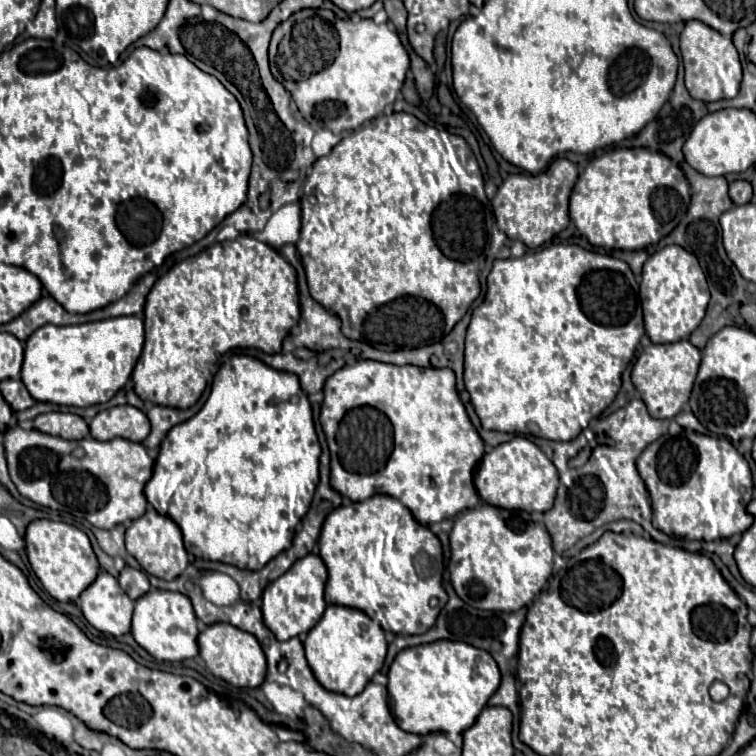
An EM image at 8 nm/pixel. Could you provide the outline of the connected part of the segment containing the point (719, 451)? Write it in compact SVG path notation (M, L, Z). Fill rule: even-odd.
M696 431L664 435L640 453L636 469L652 499L652 523L666 535L714 541L742 535L752 525L746 511L754 489L752 473L748 461L724 437L708 437Z

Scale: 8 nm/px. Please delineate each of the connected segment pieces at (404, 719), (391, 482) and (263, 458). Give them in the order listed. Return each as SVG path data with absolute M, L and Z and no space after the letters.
M436 641L428 645L402 649L396 655L394 663L390 665L387 677L387 690L392 699L396 723L404 731L416 733L416 735L426 735L432 731L444 731L444 733L466 731L468 727L474 725L478 713L482 711L482 707L488 703L488 699L494 695L494 691L500 685L500 671L492 655L462 641Z
M358 361L342 367L326 379L320 423L330 449L330 485L350 501L364 501L376 493L390 495L402 501L426 527L478 505L472 471L484 455L484 441L458 397L452 369L400 367L380 361Z
M234 355L214 375L206 405L192 419L172 427L162 441L144 495L158 513L176 521L188 553L258 571L292 545L296 525L306 515L318 484L320 451L312 407L298 379L270 369L260 359Z

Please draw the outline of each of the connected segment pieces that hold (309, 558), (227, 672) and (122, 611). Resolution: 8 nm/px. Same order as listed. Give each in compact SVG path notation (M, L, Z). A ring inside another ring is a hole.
M306 555L298 559L282 577L272 581L262 595L262 615L266 627L276 635L278 641L288 641L300 633L308 633L326 609L324 601L326 565L318 555Z
M214 623L208 625L200 637L198 637L198 645L200 645L200 657L204 659L208 671L218 677L224 679L226 683L230 683L232 687L244 689L256 689L264 683L266 677L266 655L258 643L258 639L252 633L246 633L230 623Z
M98 573L98 579L80 595L78 607L82 609L88 623L98 631L110 633L114 637L130 633L134 601L124 593L110 573Z

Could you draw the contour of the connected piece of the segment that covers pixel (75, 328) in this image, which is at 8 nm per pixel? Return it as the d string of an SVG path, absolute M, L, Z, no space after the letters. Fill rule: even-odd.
M112 317L84 325L42 325L24 347L22 381L36 401L90 407L110 401L124 387L142 353L144 323L138 317Z

